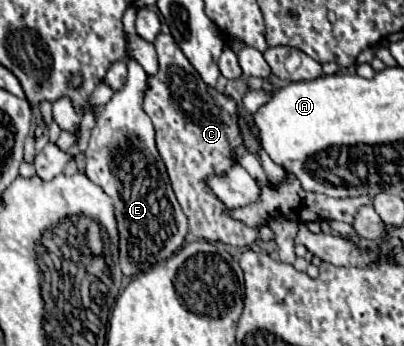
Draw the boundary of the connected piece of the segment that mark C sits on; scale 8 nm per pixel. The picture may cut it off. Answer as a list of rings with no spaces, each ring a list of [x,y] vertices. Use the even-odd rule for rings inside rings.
[[[159,34],[159,36],[157,36],[157,38],[155,38],[155,48],[157,48],[157,56],[159,56],[159,70],[157,70],[157,74],[153,74],[153,76],[149,76],[149,78],[147,78],[147,90],[145,90],[145,98],[143,98],[143,110],[145,110],[145,114],[147,114],[147,116],[149,116],[149,118],[151,118],[151,122],[153,122],[153,126],[155,126],[155,144],[157,144],[157,150],[159,150],[159,154],[161,154],[161,158],[163,158],[163,162],[165,162],[165,166],[167,166],[167,174],[169,174],[169,180],[171,180],[171,186],[173,186],[173,192],[175,192],[175,196],[177,196],[177,200],[179,200],[179,204],[181,204],[181,208],[183,208],[183,212],[185,212],[185,216],[187,216],[187,218],[189,218],[189,232],[191,232],[191,234],[193,234],[193,236],[197,236],[197,238],[205,238],[205,240],[209,240],[209,242],[223,242],[223,244],[229,244],[229,246],[239,246],[239,248],[245,248],[245,246],[251,246],[251,244],[255,244],[255,240],[257,240],[257,238],[259,238],[259,230],[257,230],[257,228],[251,228],[251,226],[247,226],[247,224],[243,224],[243,222],[241,222],[241,220],[235,220],[235,218],[231,218],[231,216],[229,216],[229,208],[227,208],[227,206],[225,206],[225,204],[223,204],[223,202],[221,202],[221,200],[219,200],[219,198],[217,198],[217,196],[215,196],[215,194],[213,194],[213,192],[211,192],[211,188],[209,188],[209,186],[207,186],[207,178],[209,178],[209,176],[225,176],[225,174],[227,174],[227,172],[229,172],[229,170],[231,170],[231,166],[233,166],[233,164],[235,164],[235,148],[239,148],[239,146],[243,146],[243,136],[241,136],[241,128],[239,128],[239,116],[237,116],[237,114],[239,114],[239,112],[237,112],[237,102],[235,102],[235,100],[233,100],[233,98],[231,98],[231,96],[227,96],[227,94],[221,94],[221,92],[217,92],[217,90],[215,90],[215,88],[209,88],[209,86],[207,86],[207,84],[205,84],[205,82],[203,82],[203,80],[201,80],[201,76],[199,76],[199,72],[197,72],[197,70],[195,70],[195,68],[193,68],[193,66],[191,66],[191,62],[189,62],[189,60],[187,60],[187,58],[185,58],[185,54],[183,54],[183,52],[181,52],[181,48],[179,48],[179,46],[177,46],[177,42],[175,42],[175,40],[173,40],[173,36],[171,36],[171,34]],[[173,48],[179,48],[179,68],[177,68],[177,58],[173,58],[173,54],[175,54],[175,52],[169,52],[169,50],[173,50]]]

